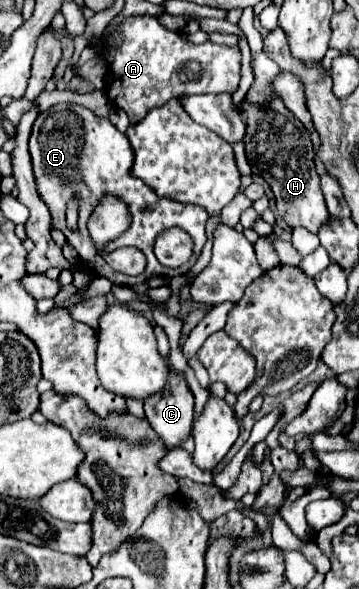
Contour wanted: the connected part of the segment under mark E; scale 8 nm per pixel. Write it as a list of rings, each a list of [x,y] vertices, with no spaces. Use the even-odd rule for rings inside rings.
[[[61,102],[51,106],[49,110],[41,112],[33,124],[33,132],[31,132],[31,140],[29,140],[29,152],[33,158],[33,174],[37,180],[37,190],[41,194],[41,198],[45,200],[45,204],[49,206],[51,218],[53,218],[53,226],[57,226],[67,242],[79,252],[81,260],[85,262],[85,266],[97,274],[97,276],[105,276],[115,284],[141,284],[145,282],[149,276],[159,274],[159,276],[183,276],[199,258],[201,248],[207,242],[207,234],[205,234],[205,224],[207,224],[207,212],[201,206],[193,206],[193,204],[181,204],[181,202],[173,202],[167,198],[159,198],[157,194],[153,194],[153,190],[149,190],[149,186],[145,186],[145,182],[141,182],[139,178],[129,174],[129,168],[133,164],[133,150],[131,144],[127,140],[127,136],[123,132],[119,132],[109,118],[101,118],[95,112],[91,112],[85,106],[79,104],[71,104],[71,102]],[[103,192],[113,192],[119,194],[131,210],[133,216],[133,224],[131,228],[119,236],[115,242],[111,242],[105,252],[113,252],[117,248],[123,246],[135,246],[139,248],[145,258],[147,258],[147,268],[139,274],[139,276],[127,276],[121,272],[115,272],[103,256],[97,254],[95,244],[91,242],[91,236],[87,232],[87,218],[91,216],[93,208],[97,206],[97,200]],[[73,194],[79,194],[79,226],[77,230],[69,230],[67,222],[65,222],[65,208],[67,202]],[[169,228],[181,228],[185,230],[191,238],[193,238],[193,256],[179,268],[167,268],[161,266],[159,260],[153,254],[153,244],[155,238],[161,230],[169,230]]]

